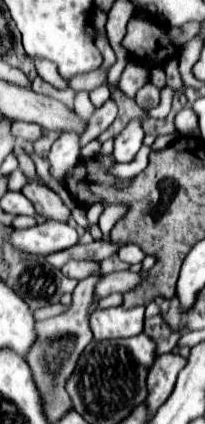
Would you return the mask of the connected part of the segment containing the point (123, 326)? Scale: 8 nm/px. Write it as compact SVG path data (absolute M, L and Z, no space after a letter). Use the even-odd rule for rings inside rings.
M123 306L95 310L91 314L91 332L95 340L109 338L129 338L143 332L143 306L135 306L125 310Z

